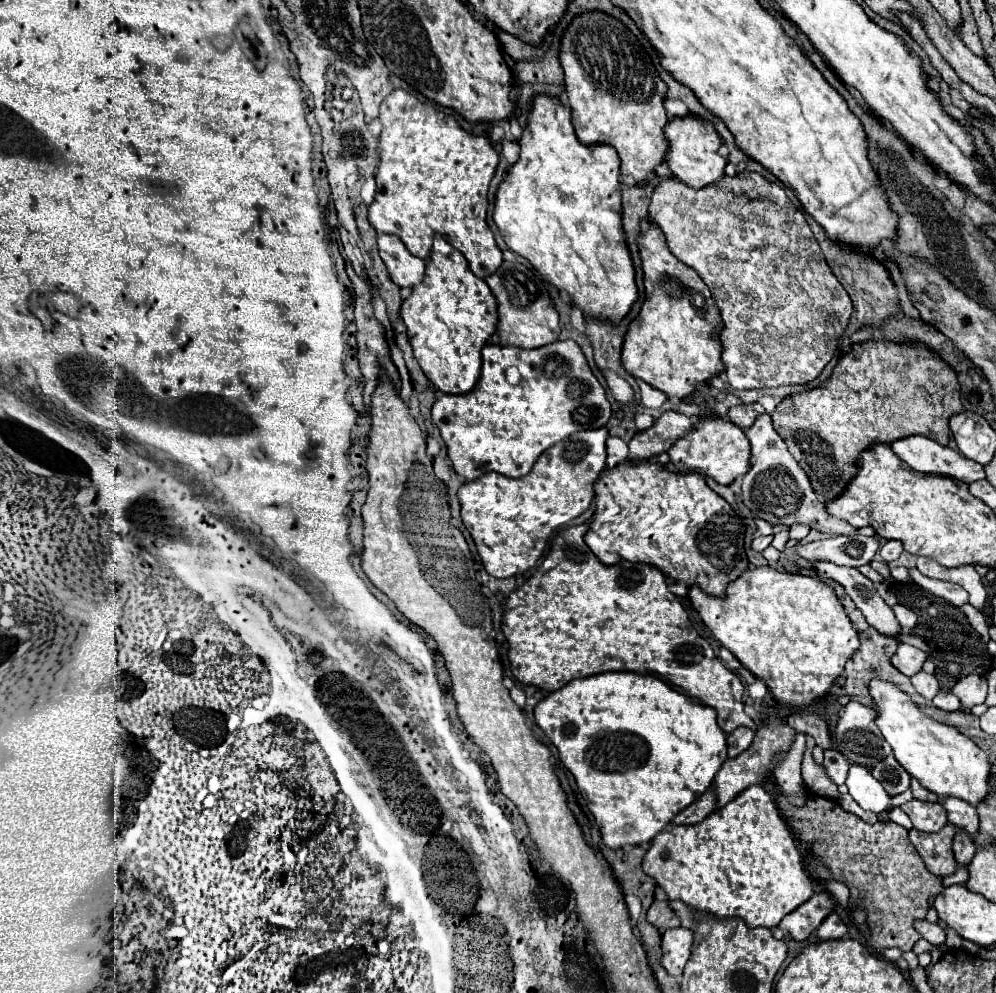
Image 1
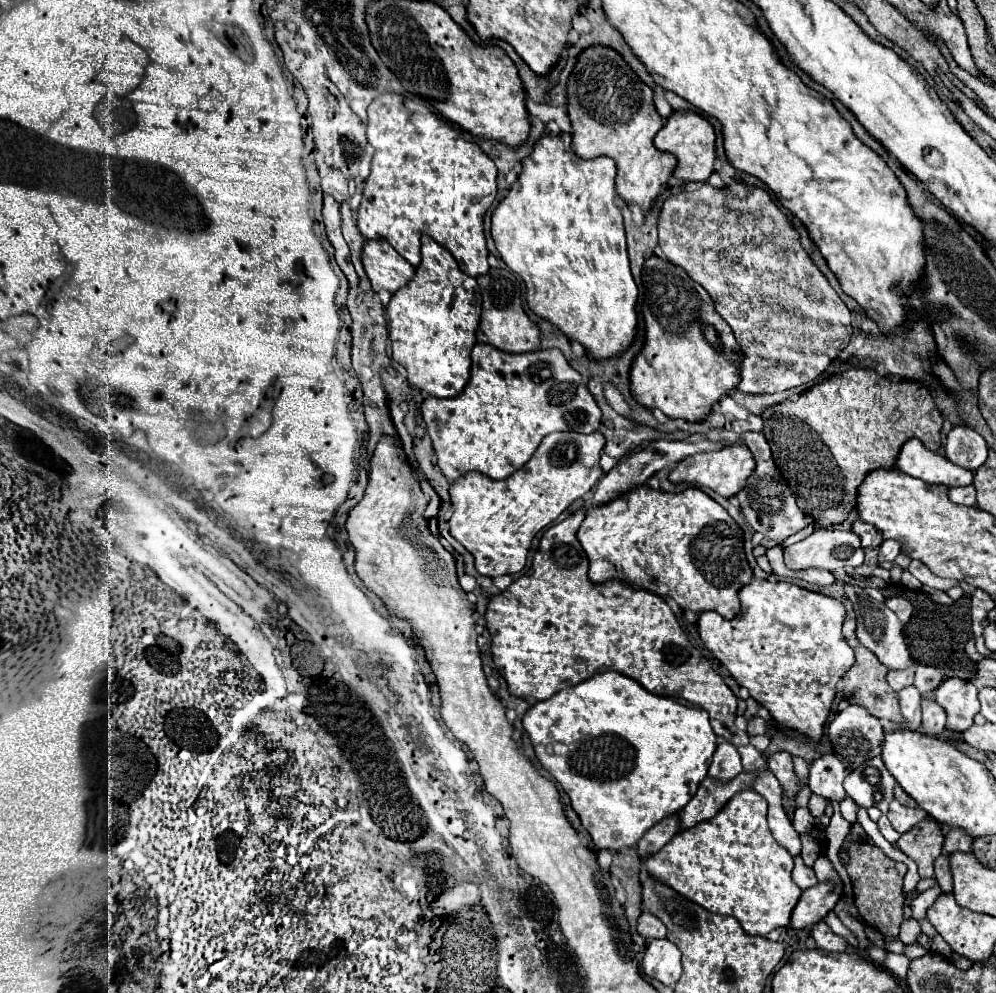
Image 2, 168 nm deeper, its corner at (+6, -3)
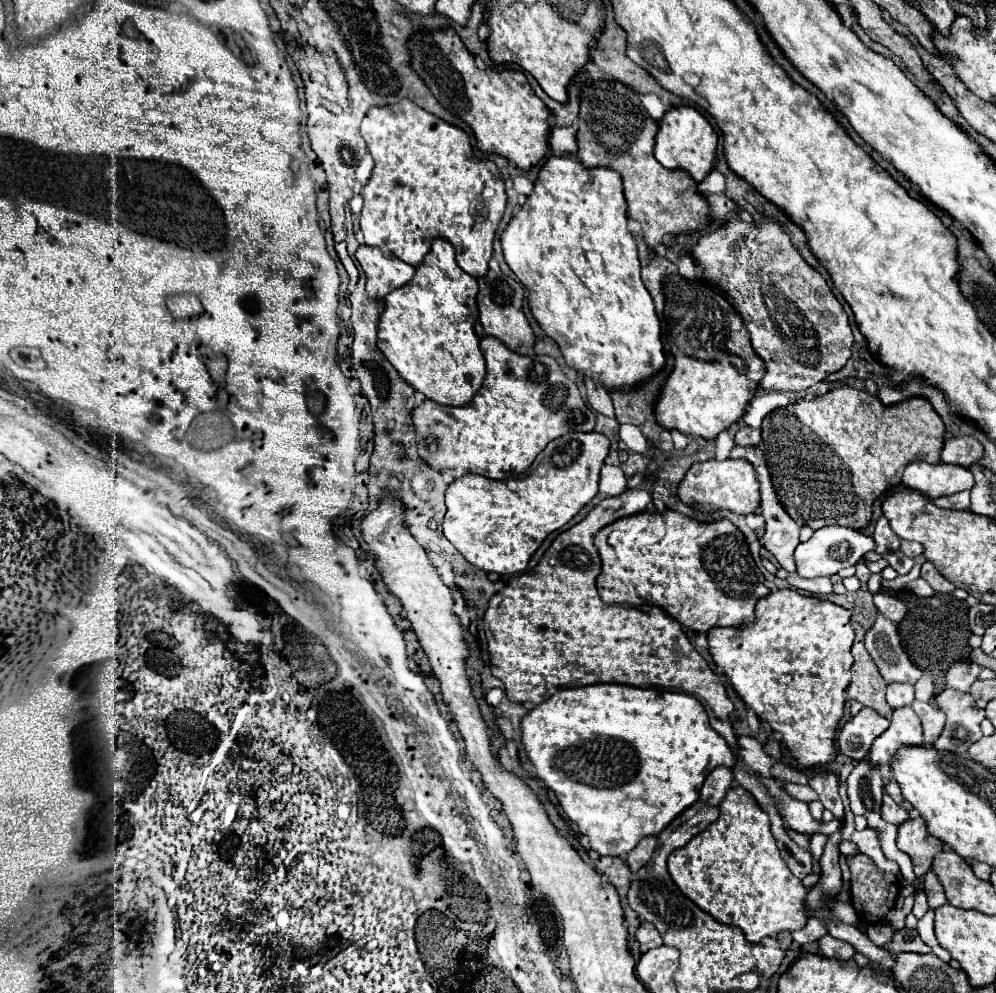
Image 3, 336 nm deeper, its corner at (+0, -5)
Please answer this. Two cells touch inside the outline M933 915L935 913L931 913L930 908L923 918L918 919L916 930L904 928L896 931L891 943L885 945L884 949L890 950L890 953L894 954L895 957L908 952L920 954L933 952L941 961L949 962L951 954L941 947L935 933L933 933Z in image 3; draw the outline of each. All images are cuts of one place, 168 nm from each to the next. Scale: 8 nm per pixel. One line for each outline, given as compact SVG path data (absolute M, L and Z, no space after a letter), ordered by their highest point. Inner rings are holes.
M931 908L923 918L918 919L918 928L916 929L921 936L922 941L931 947L931 950L941 961L949 962L951 959L951 954L946 951L941 944L939 944L938 939L936 939L935 933L933 933L933 915L935 913L931 913Z
M907 928L896 931L891 943L885 945L884 949L890 950L890 953L894 954L895 957L908 952L920 954L932 952L931 947L922 941L917 930Z

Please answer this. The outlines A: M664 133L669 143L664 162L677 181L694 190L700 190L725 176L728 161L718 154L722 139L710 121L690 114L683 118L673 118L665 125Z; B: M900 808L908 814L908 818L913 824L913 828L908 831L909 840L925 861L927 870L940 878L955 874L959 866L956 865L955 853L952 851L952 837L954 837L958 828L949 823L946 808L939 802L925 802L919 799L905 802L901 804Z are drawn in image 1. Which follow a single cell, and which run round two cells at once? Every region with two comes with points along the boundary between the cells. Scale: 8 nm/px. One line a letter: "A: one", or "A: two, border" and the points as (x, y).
A: one
B: two, border (948, 823), (934, 832), (925, 832), (913, 828)

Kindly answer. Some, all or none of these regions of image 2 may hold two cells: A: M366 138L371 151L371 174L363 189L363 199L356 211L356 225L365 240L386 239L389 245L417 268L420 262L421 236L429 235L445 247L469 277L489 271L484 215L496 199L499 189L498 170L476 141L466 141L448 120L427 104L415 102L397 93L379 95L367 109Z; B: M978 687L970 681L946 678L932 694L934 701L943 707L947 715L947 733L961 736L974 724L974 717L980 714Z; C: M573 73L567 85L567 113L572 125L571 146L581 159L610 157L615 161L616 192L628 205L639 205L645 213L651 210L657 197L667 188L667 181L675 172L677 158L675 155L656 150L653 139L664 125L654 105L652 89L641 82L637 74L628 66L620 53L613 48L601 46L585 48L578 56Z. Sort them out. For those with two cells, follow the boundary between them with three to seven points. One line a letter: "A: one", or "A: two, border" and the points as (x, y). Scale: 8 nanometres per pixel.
A: one
B: one
C: one

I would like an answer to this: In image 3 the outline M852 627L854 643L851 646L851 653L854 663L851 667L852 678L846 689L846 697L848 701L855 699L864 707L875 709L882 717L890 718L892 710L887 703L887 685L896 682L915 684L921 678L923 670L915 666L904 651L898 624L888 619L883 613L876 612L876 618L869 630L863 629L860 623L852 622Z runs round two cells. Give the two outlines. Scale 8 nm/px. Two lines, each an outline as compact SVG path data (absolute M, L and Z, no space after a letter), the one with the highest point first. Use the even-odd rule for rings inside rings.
M876 612L876 618L872 627L865 632L864 645L867 651L869 651L869 654L871 654L873 662L877 665L879 674L883 676L886 683L902 682L915 684L921 678L923 670L915 666L912 661L910 661L907 652L904 651L902 636L899 635L898 631L898 624L888 619L883 613Z
M852 622L852 627L854 643L851 646L851 653L854 663L851 667L852 678L848 689L846 689L846 697L848 697L848 701L855 699L864 707L875 709L882 717L890 718L892 710L886 698L888 683L879 674L877 665L864 645L866 630L860 623Z

